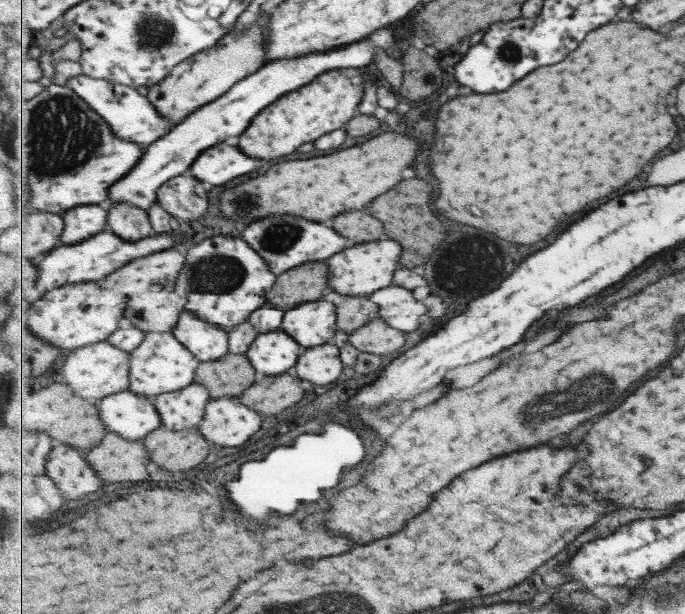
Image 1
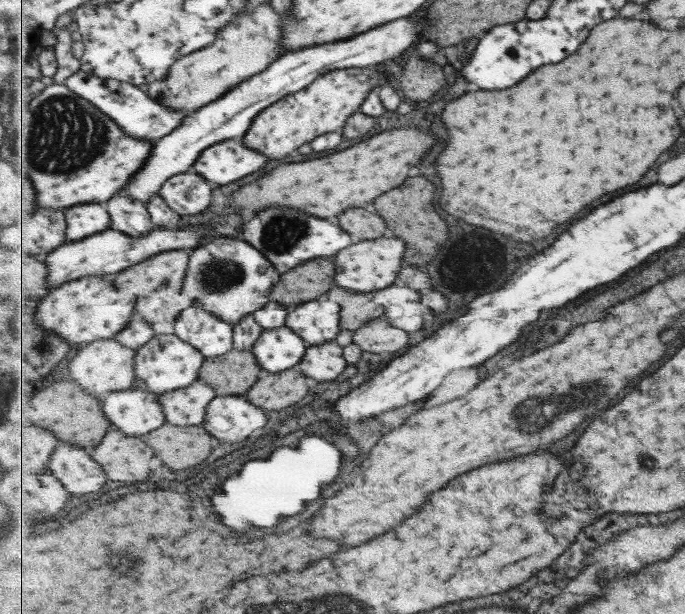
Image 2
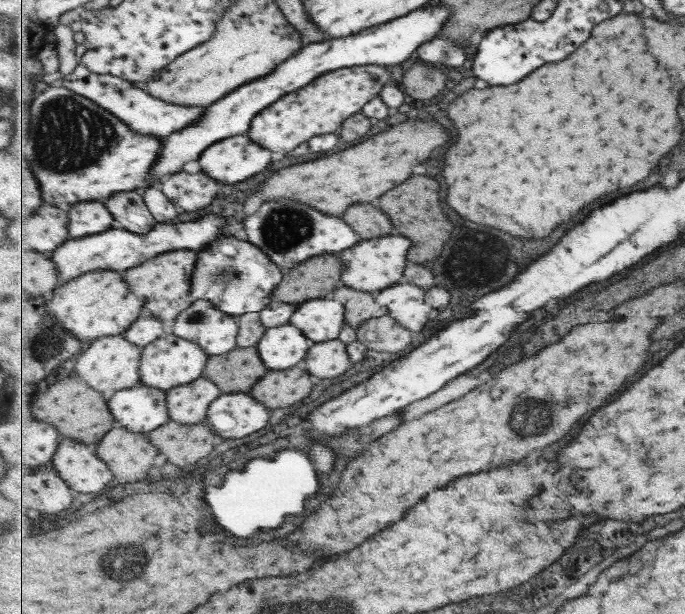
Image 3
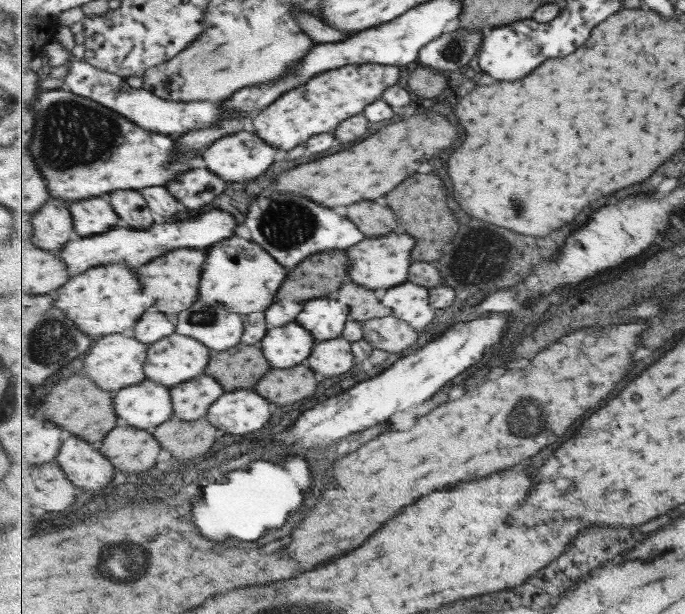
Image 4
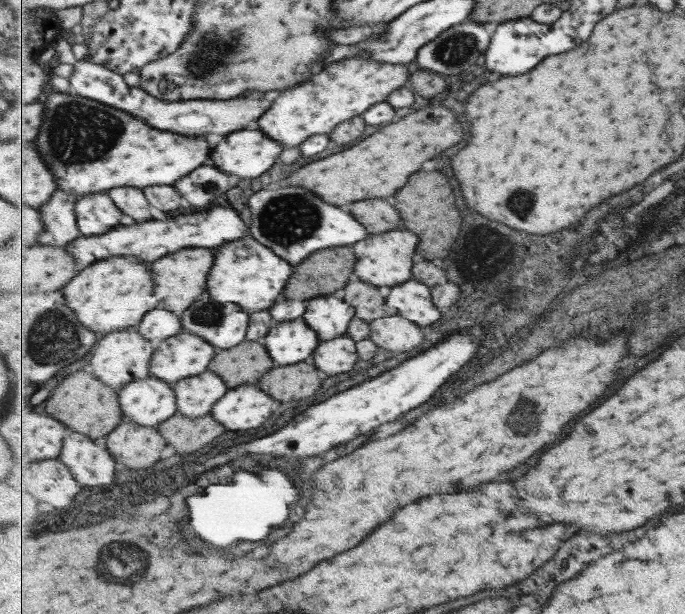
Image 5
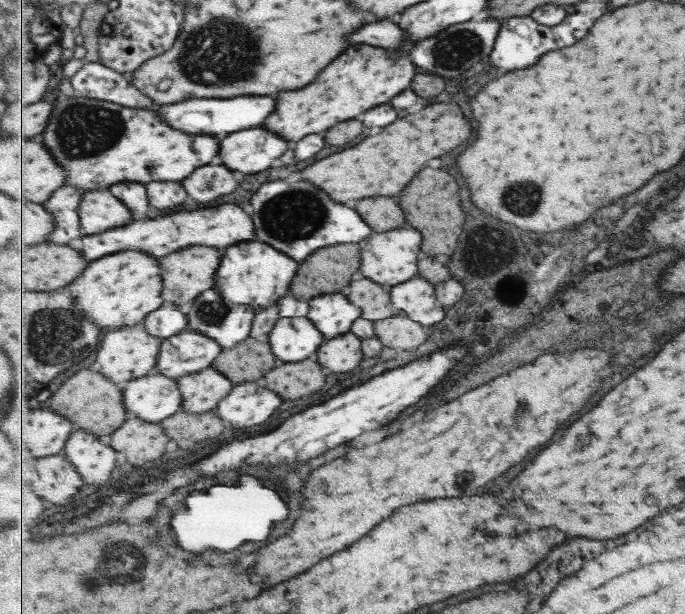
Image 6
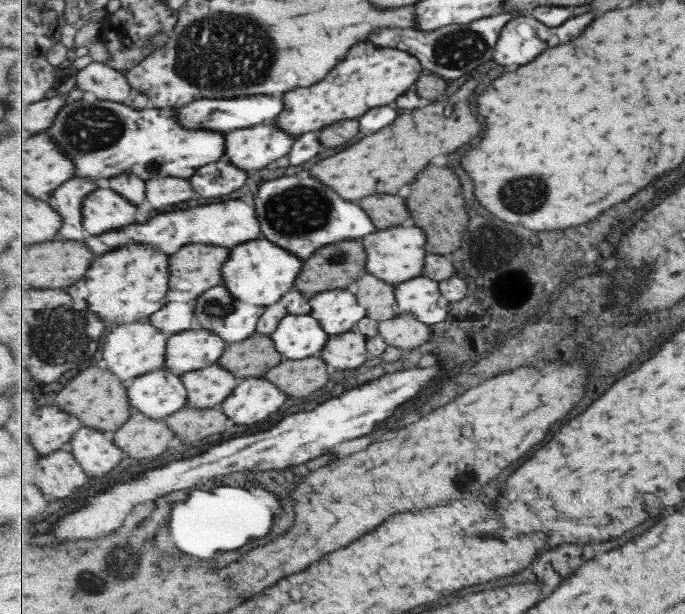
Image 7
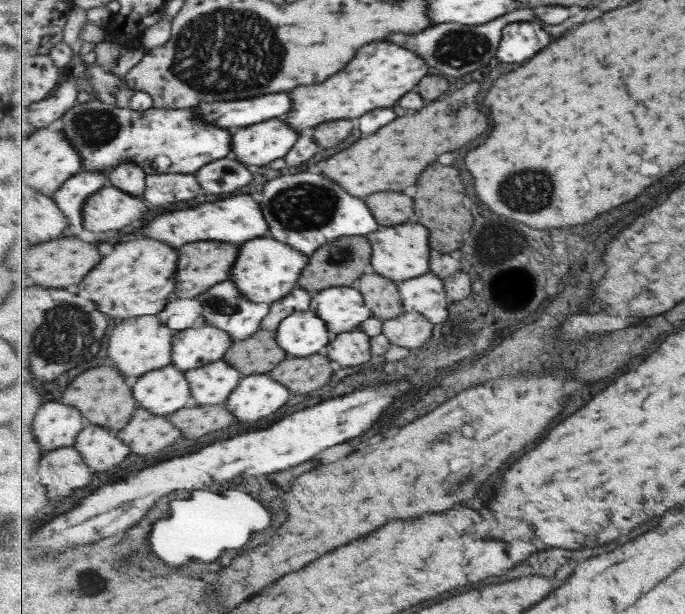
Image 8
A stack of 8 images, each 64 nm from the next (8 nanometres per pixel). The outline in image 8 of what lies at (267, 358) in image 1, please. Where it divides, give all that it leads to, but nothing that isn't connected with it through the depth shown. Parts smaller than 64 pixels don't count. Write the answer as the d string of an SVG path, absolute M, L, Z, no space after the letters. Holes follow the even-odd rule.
M315 310L291 313L276 331L279 346L289 358L306 358L325 351L334 335Z

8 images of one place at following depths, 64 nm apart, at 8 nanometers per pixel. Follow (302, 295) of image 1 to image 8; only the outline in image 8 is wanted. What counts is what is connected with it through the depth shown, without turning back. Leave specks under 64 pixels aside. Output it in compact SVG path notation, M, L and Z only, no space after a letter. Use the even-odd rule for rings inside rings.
M345 236L323 245L310 256L310 263L303 269L298 286L311 292L320 292L337 286L349 286L353 280L373 272L371 264L373 246L370 239L365 236Z

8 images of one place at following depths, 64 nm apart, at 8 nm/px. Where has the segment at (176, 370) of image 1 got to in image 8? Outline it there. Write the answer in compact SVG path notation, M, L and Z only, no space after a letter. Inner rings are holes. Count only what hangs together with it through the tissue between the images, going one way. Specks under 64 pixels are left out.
M209 322L202 327L176 331L172 365L186 374L222 360L234 343L226 330Z

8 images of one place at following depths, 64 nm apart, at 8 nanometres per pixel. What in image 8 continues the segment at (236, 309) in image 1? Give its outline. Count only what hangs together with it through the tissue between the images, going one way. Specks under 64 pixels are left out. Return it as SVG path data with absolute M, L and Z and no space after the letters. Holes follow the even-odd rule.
M273 237L251 239L240 245L238 260L230 270L230 280L238 286L244 296L259 304L273 304L283 299L297 288L303 269L310 263L310 256L301 250L295 250L286 242Z

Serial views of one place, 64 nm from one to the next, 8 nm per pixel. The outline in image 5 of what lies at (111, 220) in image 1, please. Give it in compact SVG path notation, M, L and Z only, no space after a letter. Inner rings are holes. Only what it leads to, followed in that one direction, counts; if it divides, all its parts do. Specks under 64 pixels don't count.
M119 186L109 191L109 195L118 203L124 214L130 216L135 223L152 220L151 203L143 188L136 186Z

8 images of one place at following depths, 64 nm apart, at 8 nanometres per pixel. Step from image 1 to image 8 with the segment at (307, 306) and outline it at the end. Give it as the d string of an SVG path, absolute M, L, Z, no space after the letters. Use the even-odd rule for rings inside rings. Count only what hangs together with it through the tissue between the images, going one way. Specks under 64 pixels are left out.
M332 286L316 292L312 298L312 310L321 315L334 336L357 329L362 322L373 316L370 307L366 305L362 291L349 286Z

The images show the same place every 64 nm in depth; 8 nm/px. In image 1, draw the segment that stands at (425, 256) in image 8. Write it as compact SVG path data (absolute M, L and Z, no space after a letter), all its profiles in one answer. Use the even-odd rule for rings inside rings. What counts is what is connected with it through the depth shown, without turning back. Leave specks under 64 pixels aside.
M383 238L376 241L356 243L347 250L335 254L326 262L330 267L330 288L347 296L372 295L378 290L394 284L395 271L401 268L404 247L395 239Z

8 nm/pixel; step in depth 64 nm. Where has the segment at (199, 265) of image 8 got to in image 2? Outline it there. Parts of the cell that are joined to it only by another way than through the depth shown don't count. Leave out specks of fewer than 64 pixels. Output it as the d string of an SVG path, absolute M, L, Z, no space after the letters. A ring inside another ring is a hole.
M170 250L159 253L155 258L149 258L139 263L139 266L115 273L111 276L117 279L117 285L129 294L135 294L138 304L135 305L136 318L146 320L154 326L159 334L173 334L179 315L194 304L193 295L185 290L187 269L190 268L190 256L192 250Z

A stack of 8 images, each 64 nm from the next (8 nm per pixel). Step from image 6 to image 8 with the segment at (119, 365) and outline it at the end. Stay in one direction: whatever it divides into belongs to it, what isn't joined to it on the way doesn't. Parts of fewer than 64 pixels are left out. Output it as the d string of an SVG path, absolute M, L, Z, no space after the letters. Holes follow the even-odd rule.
M149 315L135 318L128 318L123 320L120 324L112 330L110 345L108 346L109 358L113 358L113 366L123 370L123 375L127 378L129 376L142 377L144 374L167 367L173 364L174 361L174 336L176 330L167 326L161 321L158 315Z

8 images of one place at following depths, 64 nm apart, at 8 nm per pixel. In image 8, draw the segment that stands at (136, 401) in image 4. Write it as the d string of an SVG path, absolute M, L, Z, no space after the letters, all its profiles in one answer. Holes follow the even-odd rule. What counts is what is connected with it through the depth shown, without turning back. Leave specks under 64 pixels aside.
M172 364L138 377L134 397L138 406L159 416L168 416L193 403L189 379Z

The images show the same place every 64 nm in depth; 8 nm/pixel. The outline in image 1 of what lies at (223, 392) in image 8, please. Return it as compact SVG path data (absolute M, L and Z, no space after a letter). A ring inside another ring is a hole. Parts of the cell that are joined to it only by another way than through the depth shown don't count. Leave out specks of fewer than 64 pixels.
M195 383L187 389L160 394L155 399L163 426L173 430L196 428L206 416L212 396L203 384Z

